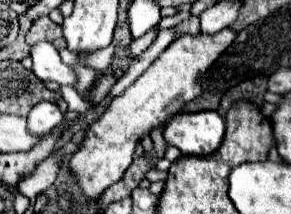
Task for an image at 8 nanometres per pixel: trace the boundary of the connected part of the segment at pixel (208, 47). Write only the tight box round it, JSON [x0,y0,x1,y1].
[70,28,236,198]

